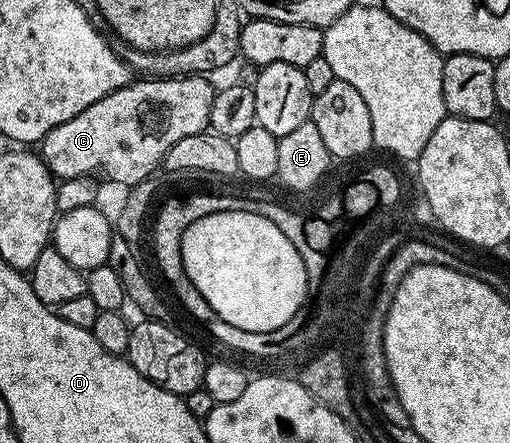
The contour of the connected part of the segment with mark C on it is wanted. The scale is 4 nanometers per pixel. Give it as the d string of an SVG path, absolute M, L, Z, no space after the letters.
M205 75L188 77L162 77L149 81L130 80L128 85L109 93L103 99L91 103L75 119L59 123L39 143L39 155L45 166L53 172L54 178L66 181L76 177L93 177L102 173L124 187L132 187L154 176L162 168L167 151L187 135L199 135L209 129L209 116L215 85Z

